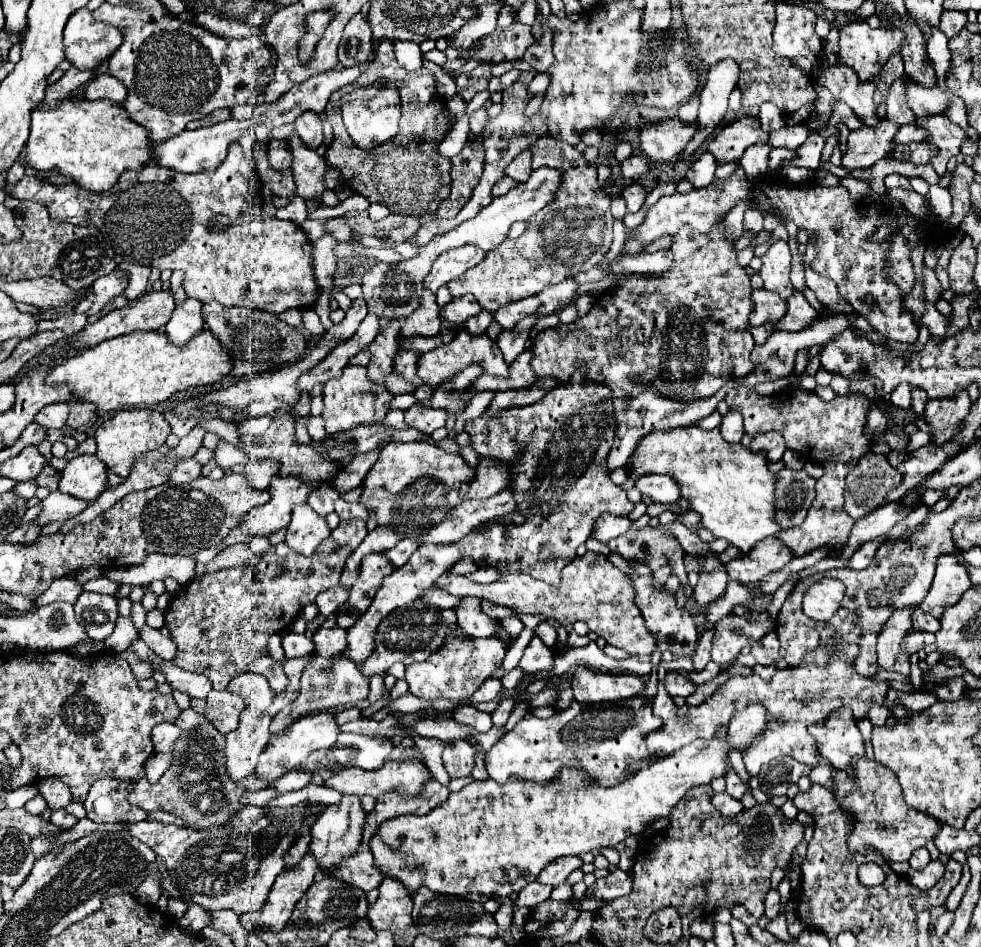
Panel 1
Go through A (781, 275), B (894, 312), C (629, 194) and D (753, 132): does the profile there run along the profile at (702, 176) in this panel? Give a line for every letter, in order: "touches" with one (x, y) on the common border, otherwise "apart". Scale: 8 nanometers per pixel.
A: apart
B: touches (705, 186)
C: apart
D: touches (713, 156)

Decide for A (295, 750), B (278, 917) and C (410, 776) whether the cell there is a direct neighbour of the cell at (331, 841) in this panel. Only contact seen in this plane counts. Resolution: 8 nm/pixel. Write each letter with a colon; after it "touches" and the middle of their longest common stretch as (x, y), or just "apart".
A: apart
B: touches (316, 861)
C: touches (351, 794)

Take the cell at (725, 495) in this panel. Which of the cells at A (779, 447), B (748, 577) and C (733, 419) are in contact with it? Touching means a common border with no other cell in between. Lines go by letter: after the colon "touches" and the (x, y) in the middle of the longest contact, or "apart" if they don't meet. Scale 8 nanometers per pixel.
A: touches (760, 450)
B: touches (759, 541)
C: touches (725, 438)

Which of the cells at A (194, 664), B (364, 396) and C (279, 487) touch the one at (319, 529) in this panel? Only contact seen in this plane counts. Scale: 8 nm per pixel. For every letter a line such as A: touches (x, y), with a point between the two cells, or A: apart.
A: touches (299, 553)
B: apart
C: touches (291, 512)

